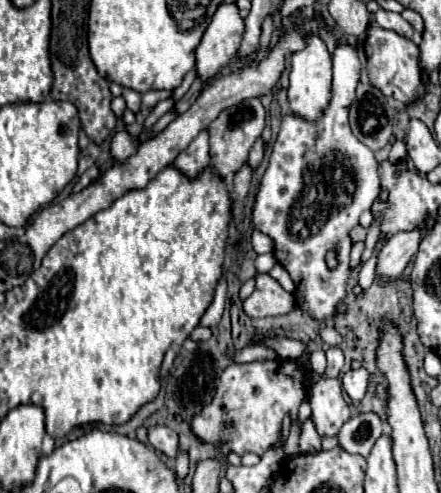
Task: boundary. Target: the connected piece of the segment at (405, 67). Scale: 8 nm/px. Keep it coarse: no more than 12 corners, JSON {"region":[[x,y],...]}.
{"region":[[374,25],[368,77],[386,97],[416,103],[424,73],[414,41]]}

